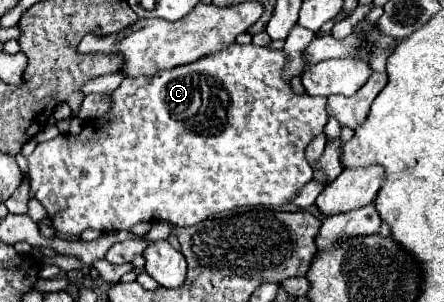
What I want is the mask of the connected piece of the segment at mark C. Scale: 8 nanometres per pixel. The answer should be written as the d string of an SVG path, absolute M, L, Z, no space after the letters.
M228 44L220 52L202 56L196 62L182 64L170 70L160 70L158 74L150 78L124 78L120 86L110 92L110 110L96 120L88 120L82 126L82 132L76 136L60 134L54 140L42 142L36 146L36 150L28 156L28 180L30 190L34 198L46 208L48 218L52 220L52 226L60 238L72 238L80 236L84 230L100 230L100 232L112 232L112 230L132 230L138 222L148 220L170 220L176 226L192 226L206 218L214 218L217 215L226 214L235 208L264 206L278 208L280 204L286 204L294 198L296 190L312 180L312 166L308 164L304 156L306 144L318 136L318 132L324 130L324 124L328 120L328 114L324 110L326 98L322 96L308 96L308 94L294 94L288 84L280 80L280 72L284 66L284 52L282 50L270 50L254 44Z

